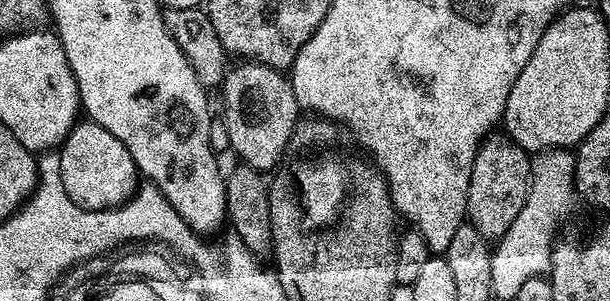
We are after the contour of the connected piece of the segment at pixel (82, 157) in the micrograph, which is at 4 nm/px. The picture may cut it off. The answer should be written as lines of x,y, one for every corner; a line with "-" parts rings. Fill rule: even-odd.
88,120
78,121
69,131
68,136
62,142
58,151
60,179
63,183
63,190
71,184
83,188
101,188
111,192
93,192
101,198
87,198
91,192
81,192
81,204
83,209
90,213
104,213
122,203
128,201
136,193
139,186
139,175
137,165
131,159
131,154
126,146
115,136
111,135
101,125

